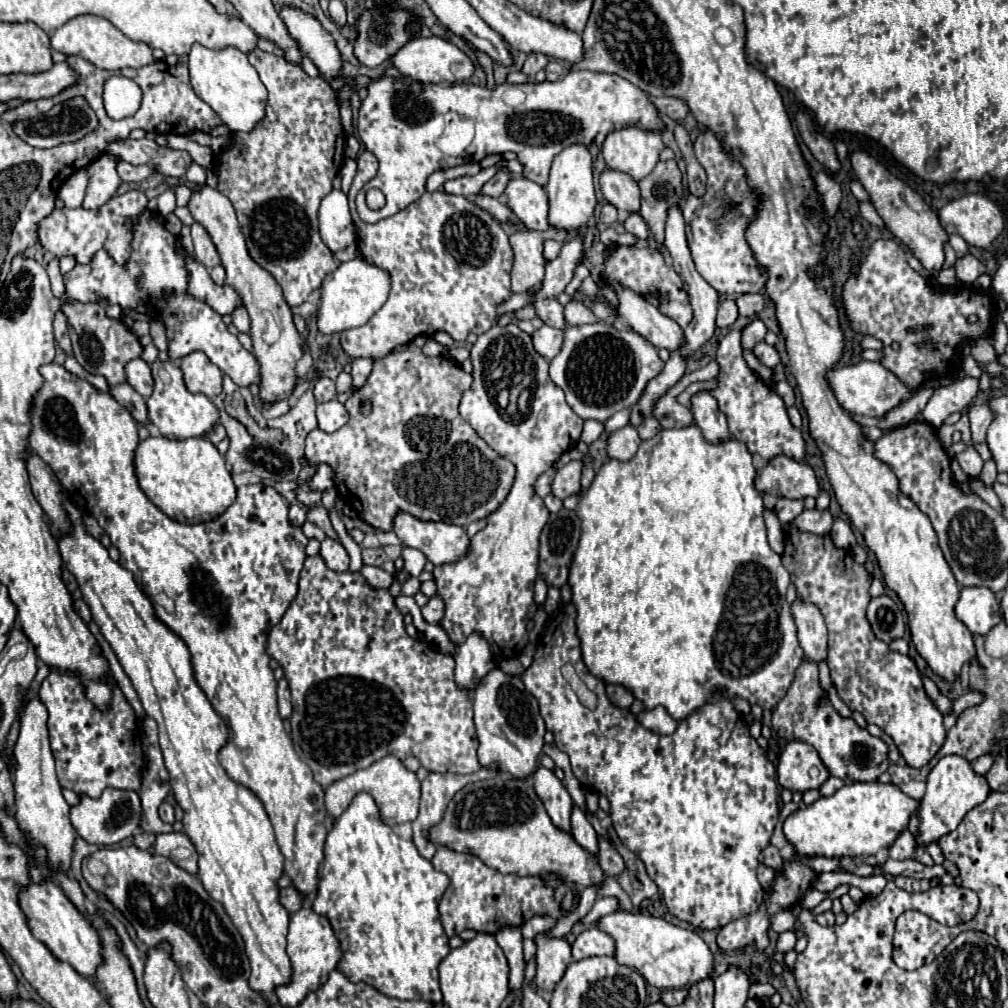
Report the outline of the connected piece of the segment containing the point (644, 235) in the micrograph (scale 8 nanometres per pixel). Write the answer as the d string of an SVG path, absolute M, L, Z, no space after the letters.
M630 214L628 220L624 222L624 228L626 228L626 232L634 234L636 238L642 238L642 240L648 240L648 238L650 238L648 226L646 226L646 222L642 220L640 214Z

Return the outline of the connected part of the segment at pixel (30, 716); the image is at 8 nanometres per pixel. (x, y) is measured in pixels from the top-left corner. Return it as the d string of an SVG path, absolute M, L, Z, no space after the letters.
M34 698L30 700L20 714L20 736L14 746L14 756L18 768L14 772L14 790L16 790L16 820L36 842L44 842L48 846L48 854L52 854L52 862L60 862L64 870L70 868L72 844L76 840L76 832L72 830L68 818L68 804L62 796L62 786L58 784L54 770L54 756L48 742L48 712L46 706Z

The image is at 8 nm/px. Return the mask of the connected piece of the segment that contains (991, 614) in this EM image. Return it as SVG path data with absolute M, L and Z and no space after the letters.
M962 588L960 592L960 600L956 602L956 608L954 608L956 616L960 622L966 624L966 628L972 632L972 634L988 634L990 628L994 628L998 622L1000 622L1000 604L994 596L994 592L990 588Z

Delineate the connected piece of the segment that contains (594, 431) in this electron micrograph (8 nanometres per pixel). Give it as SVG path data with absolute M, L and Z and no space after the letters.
M586 420L584 430L582 430L582 442L592 444L600 434L604 432L604 424L598 420Z

